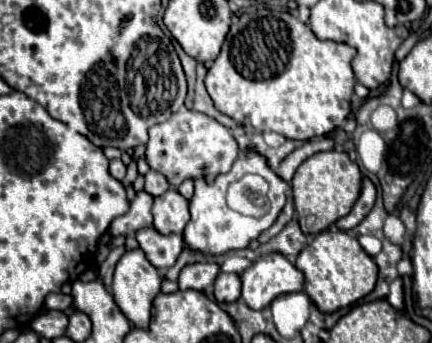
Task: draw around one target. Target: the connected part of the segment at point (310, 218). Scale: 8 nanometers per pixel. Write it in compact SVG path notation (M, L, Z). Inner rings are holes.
M333 149L333 151L315 153L299 165L299 169L291 179L291 189L301 231L305 235L317 235L351 211L355 199L359 197L361 171L357 163L353 163L343 151Z

